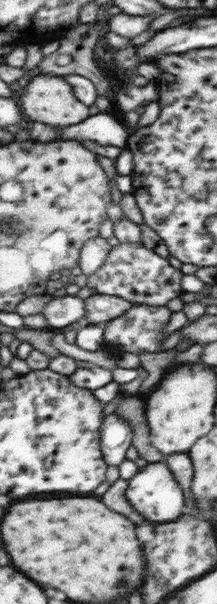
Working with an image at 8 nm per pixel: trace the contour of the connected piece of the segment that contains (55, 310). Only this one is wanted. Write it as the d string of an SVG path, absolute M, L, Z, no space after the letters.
M67 294L52 297L44 304L41 314L49 327L54 330L60 330L74 322L82 323L85 314L83 299Z

